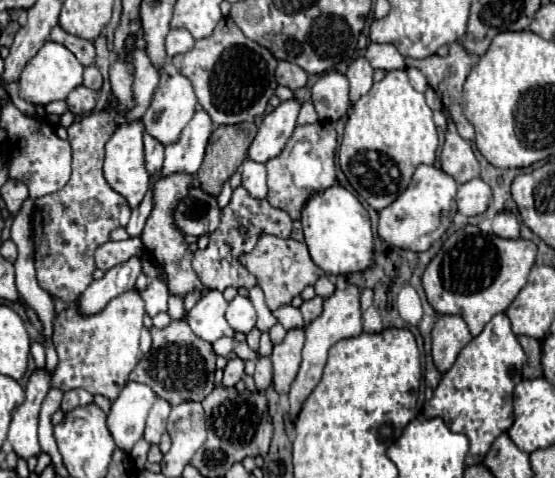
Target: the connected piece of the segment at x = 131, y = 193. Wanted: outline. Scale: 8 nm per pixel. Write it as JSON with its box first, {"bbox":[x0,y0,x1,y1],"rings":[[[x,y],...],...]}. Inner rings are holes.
{"bbox":[103,120,149,208],"rings":[[[129,120],[121,126],[117,126],[115,134],[109,138],[105,150],[105,166],[103,166],[103,172],[105,172],[105,178],[109,182],[109,186],[119,192],[121,196],[127,198],[129,206],[135,208],[137,204],[141,204],[147,188],[149,188],[149,172],[145,168],[145,156],[143,156],[143,124],[141,120]]]}

